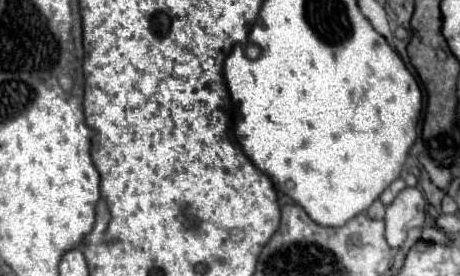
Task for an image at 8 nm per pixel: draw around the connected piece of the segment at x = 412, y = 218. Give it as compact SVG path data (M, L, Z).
M404 188L396 200L386 208L386 240L390 248L400 248L408 230L424 226L426 198L418 188Z

